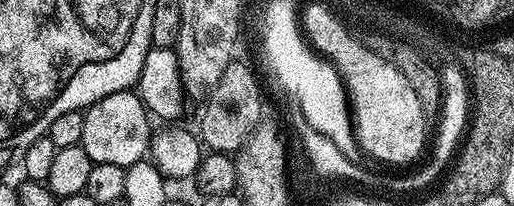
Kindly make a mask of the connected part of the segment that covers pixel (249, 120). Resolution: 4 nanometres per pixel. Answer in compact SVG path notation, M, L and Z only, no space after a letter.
M231 60L228 64L228 68L224 68L224 76L220 76L220 80L214 85L213 90L210 91L208 97L205 99L206 102L206 111L202 114L202 134L200 133L200 141L205 147L207 151L216 153L216 154L229 154L233 155L235 152L242 149L242 145L250 139L250 135L254 133L255 130L258 129L260 123L263 121L262 118L262 92L264 96L264 90L258 87L258 78L253 74L252 71L249 70L248 67L245 66L244 63L238 62L239 60Z

